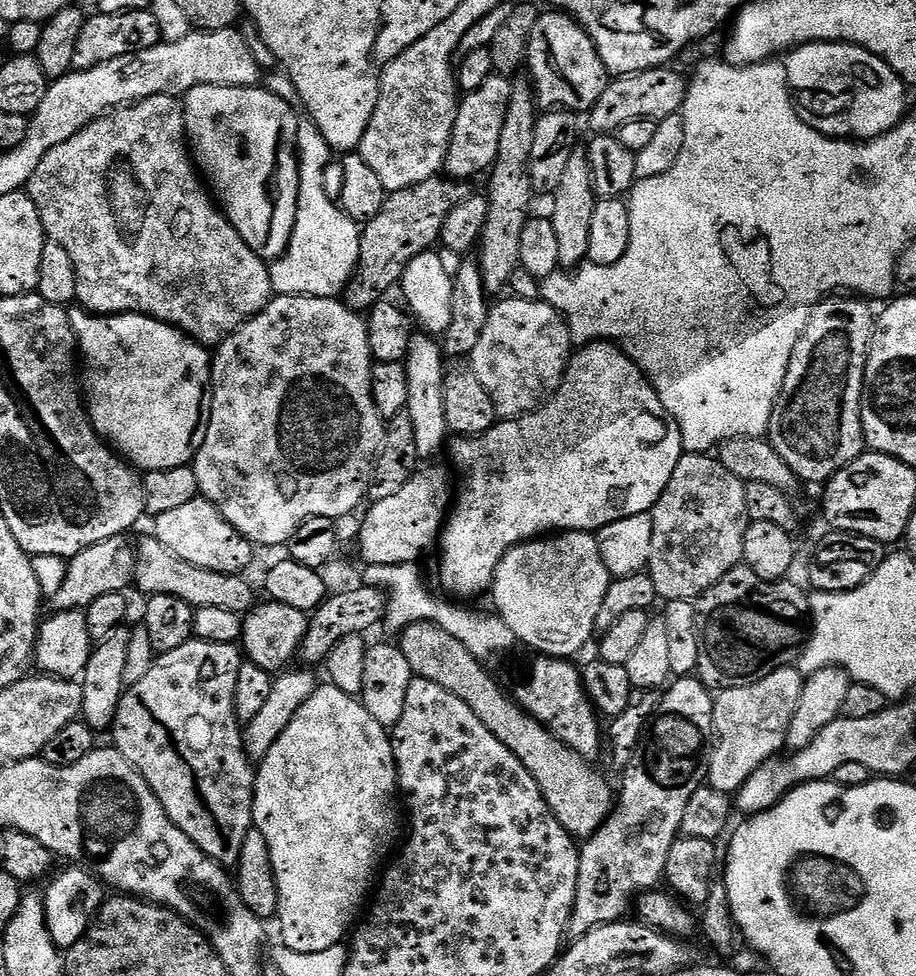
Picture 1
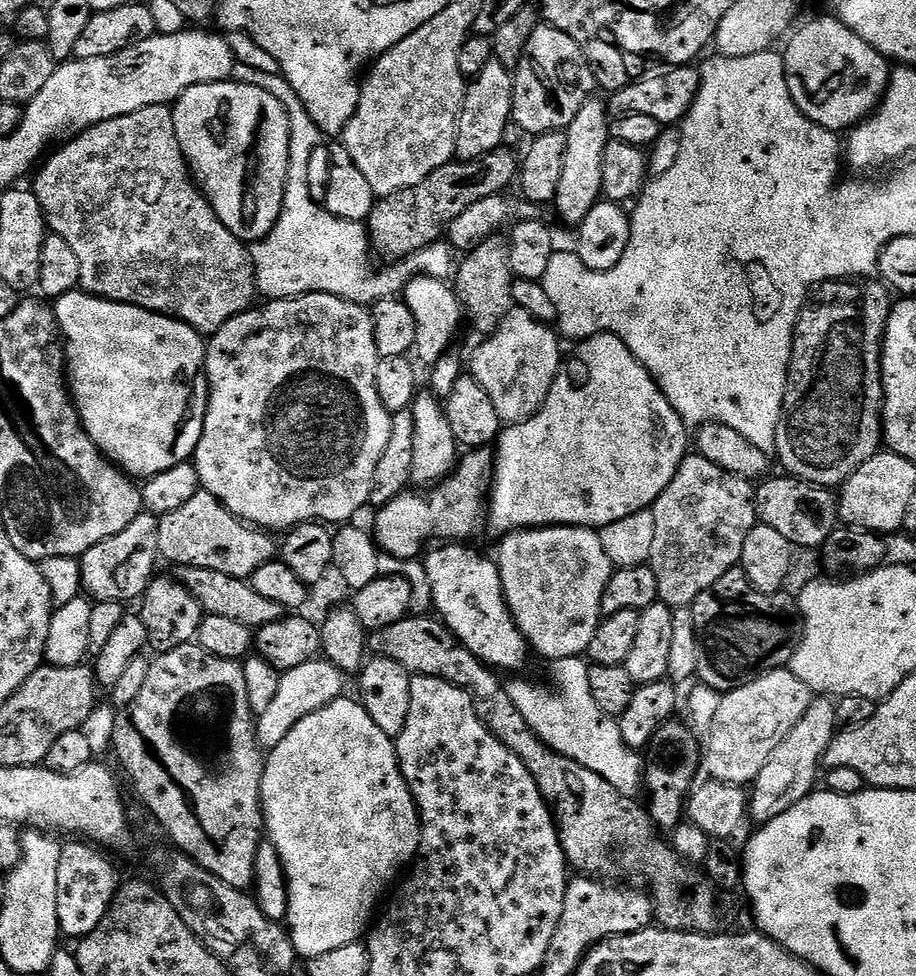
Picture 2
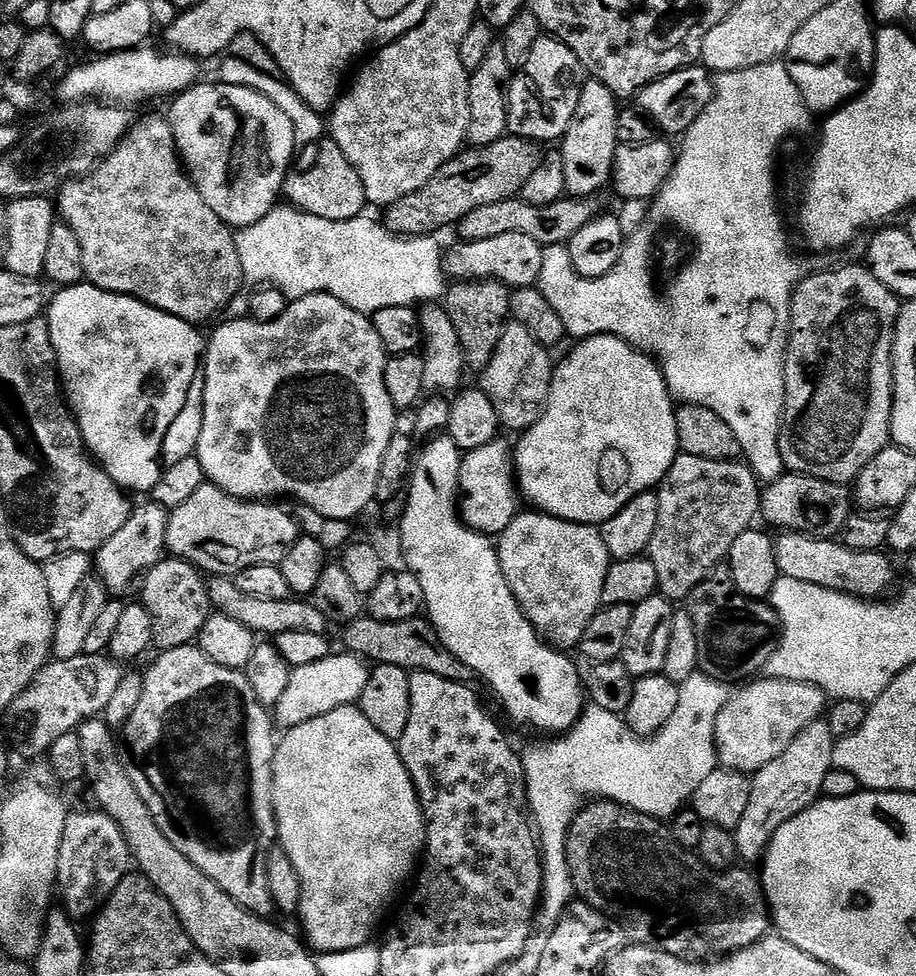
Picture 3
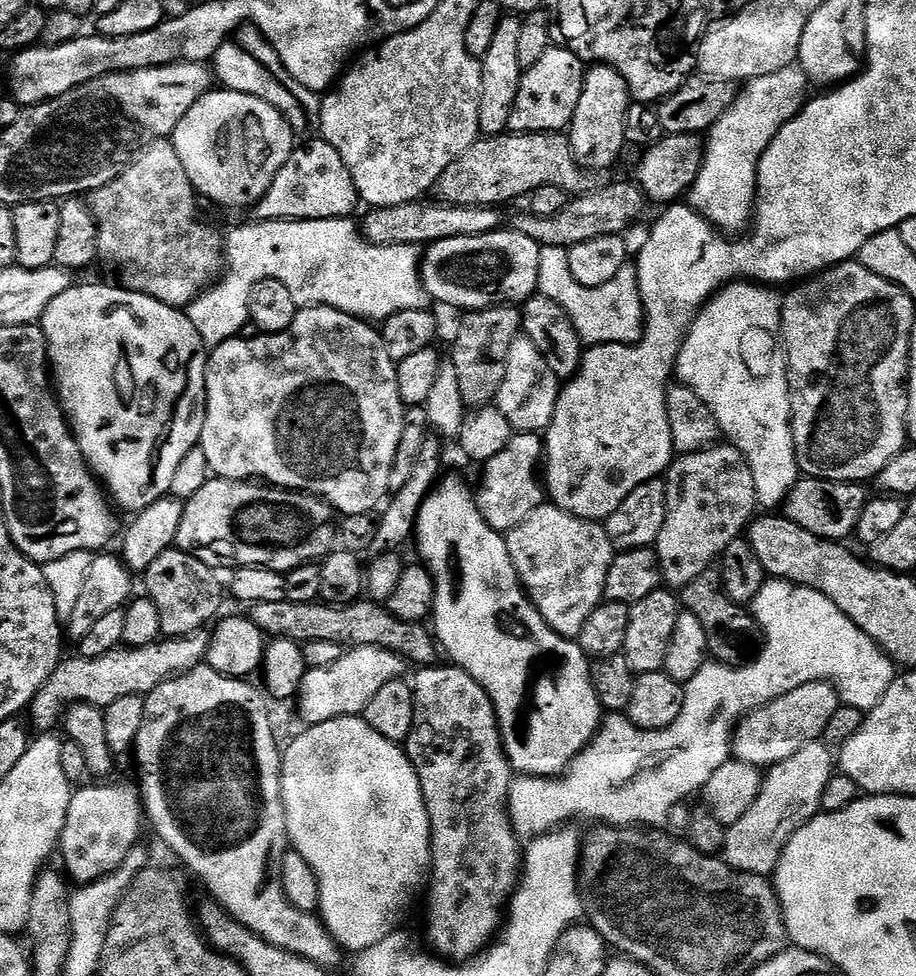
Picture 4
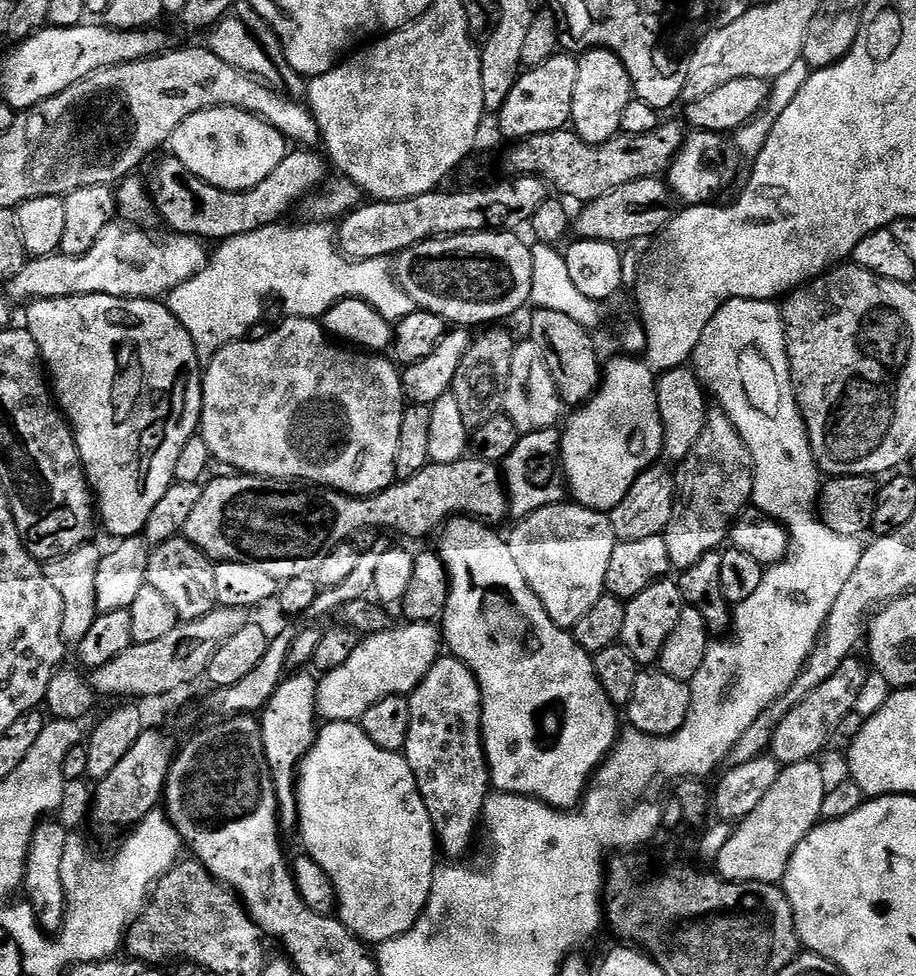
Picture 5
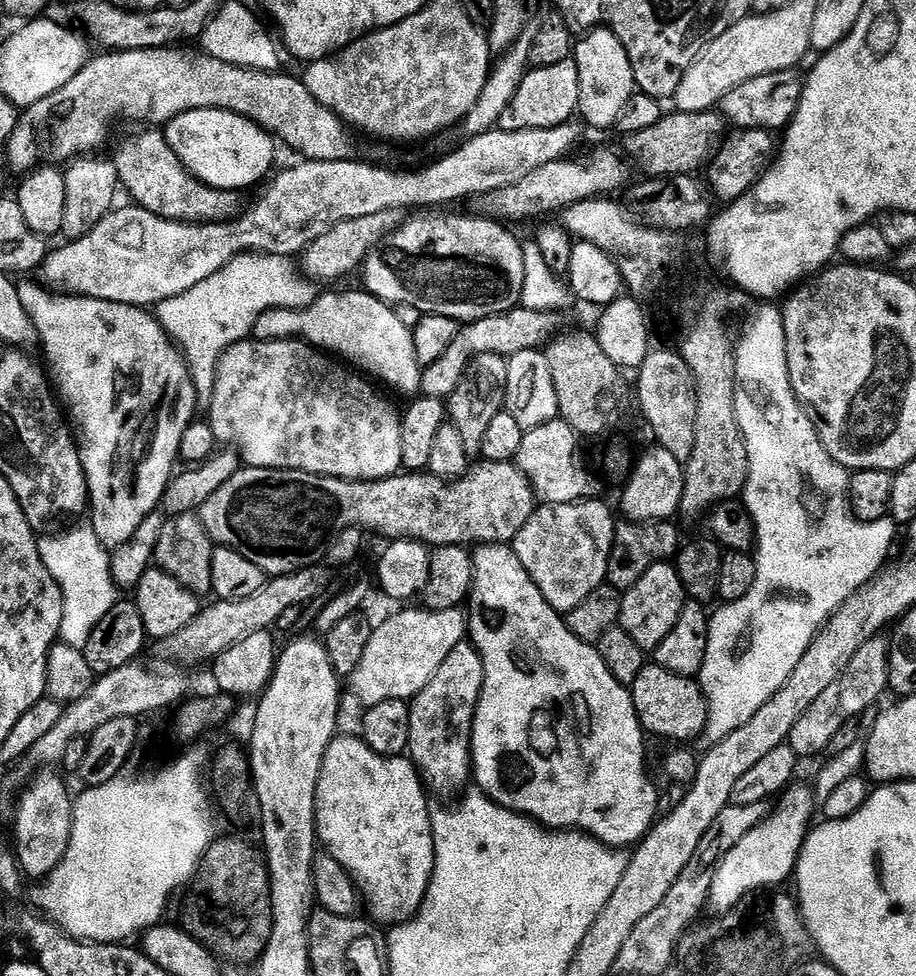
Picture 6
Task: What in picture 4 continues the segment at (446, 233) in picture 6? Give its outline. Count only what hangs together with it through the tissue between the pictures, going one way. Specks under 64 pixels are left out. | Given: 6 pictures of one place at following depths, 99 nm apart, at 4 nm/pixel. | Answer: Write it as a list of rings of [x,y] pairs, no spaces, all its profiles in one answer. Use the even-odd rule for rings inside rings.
[[[511,230],[446,238],[427,245],[420,261],[420,280],[425,293],[448,308],[477,312],[493,306],[520,306],[537,295],[540,249],[534,238]]]

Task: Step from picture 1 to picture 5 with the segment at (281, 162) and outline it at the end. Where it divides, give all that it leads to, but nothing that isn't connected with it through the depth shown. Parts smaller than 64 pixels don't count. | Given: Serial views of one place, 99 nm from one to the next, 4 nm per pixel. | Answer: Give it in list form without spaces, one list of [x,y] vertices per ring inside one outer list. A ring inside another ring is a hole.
[[[207,108],[198,114],[190,114],[190,118],[186,118],[186,122],[178,126],[178,130],[174,130],[170,141],[171,148],[171,155],[178,162],[182,162],[185,172],[191,176],[202,178],[222,190],[244,192],[248,188],[258,186],[258,182],[262,182],[262,178],[266,178],[270,170],[274,170],[278,162],[282,162],[282,158],[290,151],[290,144],[283,134],[274,130],[274,126],[254,114],[237,108]]]

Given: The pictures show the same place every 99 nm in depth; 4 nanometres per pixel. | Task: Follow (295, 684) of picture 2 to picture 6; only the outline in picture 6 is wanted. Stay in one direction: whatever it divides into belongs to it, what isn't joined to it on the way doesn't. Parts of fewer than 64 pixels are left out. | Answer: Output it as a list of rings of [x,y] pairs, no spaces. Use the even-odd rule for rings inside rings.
[[[451,608],[441,612],[400,612],[389,620],[384,620],[373,627],[372,637],[366,646],[366,654],[362,654],[362,662],[358,662],[358,670],[350,677],[352,684],[352,696],[360,703],[361,709],[370,706],[378,706],[378,702],[390,702],[391,700],[411,701],[413,696],[420,691],[438,674],[438,666],[454,646],[465,643],[466,640],[466,616],[460,608]]]

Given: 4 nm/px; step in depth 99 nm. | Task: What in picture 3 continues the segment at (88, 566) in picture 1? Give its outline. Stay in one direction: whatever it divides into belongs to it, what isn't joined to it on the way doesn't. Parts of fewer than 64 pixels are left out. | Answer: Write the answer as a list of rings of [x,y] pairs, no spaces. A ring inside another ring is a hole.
[[[151,502],[133,507],[126,526],[114,534],[103,546],[94,553],[95,575],[108,587],[109,593],[116,598],[132,598],[144,587],[144,575],[159,562],[165,559],[168,543],[169,509]]]

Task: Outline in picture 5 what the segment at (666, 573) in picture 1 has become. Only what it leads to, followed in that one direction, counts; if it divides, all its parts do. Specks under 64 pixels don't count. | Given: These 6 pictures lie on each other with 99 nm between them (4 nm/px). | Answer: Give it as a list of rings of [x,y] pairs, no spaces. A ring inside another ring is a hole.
[[[719,406],[709,407],[698,442],[694,442],[690,454],[679,461],[677,468],[680,469],[674,472],[674,510],[662,535],[673,569],[683,570],[694,566],[698,558],[717,551],[721,547],[719,544],[729,539],[737,516],[752,504],[756,472],[746,442]]]

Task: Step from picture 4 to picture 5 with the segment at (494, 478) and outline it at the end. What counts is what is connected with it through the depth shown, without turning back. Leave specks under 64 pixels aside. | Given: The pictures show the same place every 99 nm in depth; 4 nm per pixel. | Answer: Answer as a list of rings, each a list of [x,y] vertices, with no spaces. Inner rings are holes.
[[[547,428],[541,432],[523,433],[518,446],[514,446],[502,462],[502,475],[508,489],[508,511],[513,521],[527,520],[530,514],[546,506],[565,503],[566,481],[560,464],[560,432],[556,428]]]

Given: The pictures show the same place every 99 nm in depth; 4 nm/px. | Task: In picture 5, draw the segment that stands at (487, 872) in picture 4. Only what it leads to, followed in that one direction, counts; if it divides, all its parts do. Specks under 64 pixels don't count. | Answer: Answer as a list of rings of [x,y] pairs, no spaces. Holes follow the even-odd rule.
[[[444,654],[410,693],[408,705],[410,734],[406,734],[404,761],[414,774],[422,802],[426,802],[439,851],[448,858],[467,857],[476,831],[481,831],[484,803],[492,788],[482,738],[480,687],[462,661]]]

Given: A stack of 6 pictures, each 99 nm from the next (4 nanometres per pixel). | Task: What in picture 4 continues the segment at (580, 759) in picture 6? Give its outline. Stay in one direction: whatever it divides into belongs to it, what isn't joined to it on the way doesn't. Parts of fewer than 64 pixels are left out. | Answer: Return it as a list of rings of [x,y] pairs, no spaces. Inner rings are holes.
[[[445,475],[436,484],[432,492],[422,502],[422,508],[416,518],[414,531],[414,545],[420,551],[419,559],[422,561],[434,582],[434,602],[430,617],[431,627],[438,641],[439,647],[448,651],[448,656],[455,667],[461,668],[470,678],[474,678],[484,689],[490,698],[490,702],[496,711],[496,721],[500,727],[500,737],[504,743],[504,752],[508,756],[508,763],[512,765],[513,773],[520,776],[563,776],[565,770],[572,765],[572,760],[583,750],[589,742],[596,737],[600,729],[602,709],[598,702],[598,694],[594,694],[592,685],[592,670],[589,657],[584,655],[579,643],[575,639],[565,638],[558,635],[551,626],[542,618],[542,614],[534,607],[528,593],[524,591],[518,574],[514,570],[514,562],[510,558],[508,541],[501,533],[495,532],[482,518],[482,514],[476,505],[476,494],[473,485],[468,485],[460,476]]]

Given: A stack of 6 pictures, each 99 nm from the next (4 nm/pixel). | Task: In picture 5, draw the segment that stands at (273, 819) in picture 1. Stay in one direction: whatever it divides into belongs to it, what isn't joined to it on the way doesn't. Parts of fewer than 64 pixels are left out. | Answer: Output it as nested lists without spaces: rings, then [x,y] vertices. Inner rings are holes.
[[[334,720],[325,723],[317,731],[316,741],[312,743],[311,750],[304,755],[304,761],[298,769],[298,787],[296,790],[296,804],[300,808],[300,823],[298,833],[304,839],[303,851],[326,870],[330,882],[336,891],[336,903],[338,905],[338,919],[357,936],[372,946],[385,944],[387,940],[393,940],[395,936],[401,936],[410,931],[424,915],[424,908],[430,898],[430,886],[434,882],[434,874],[438,867],[438,845],[436,843],[436,831],[430,822],[430,814],[426,810],[426,802],[422,802],[422,794],[414,782],[414,774],[410,766],[404,761],[403,755],[390,750],[382,750],[382,746],[374,746],[370,738],[365,734],[359,723],[351,720]]]

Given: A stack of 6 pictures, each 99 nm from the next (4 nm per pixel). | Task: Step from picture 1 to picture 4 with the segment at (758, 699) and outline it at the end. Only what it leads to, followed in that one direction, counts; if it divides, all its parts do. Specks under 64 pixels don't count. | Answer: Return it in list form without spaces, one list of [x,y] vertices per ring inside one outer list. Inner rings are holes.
[[[826,680],[798,686],[798,690],[790,690],[790,694],[782,694],[782,698],[755,708],[737,723],[732,733],[732,756],[761,770],[786,762],[790,754],[798,754],[802,746],[815,744],[823,737],[834,710],[838,710],[841,703],[839,692]]]

